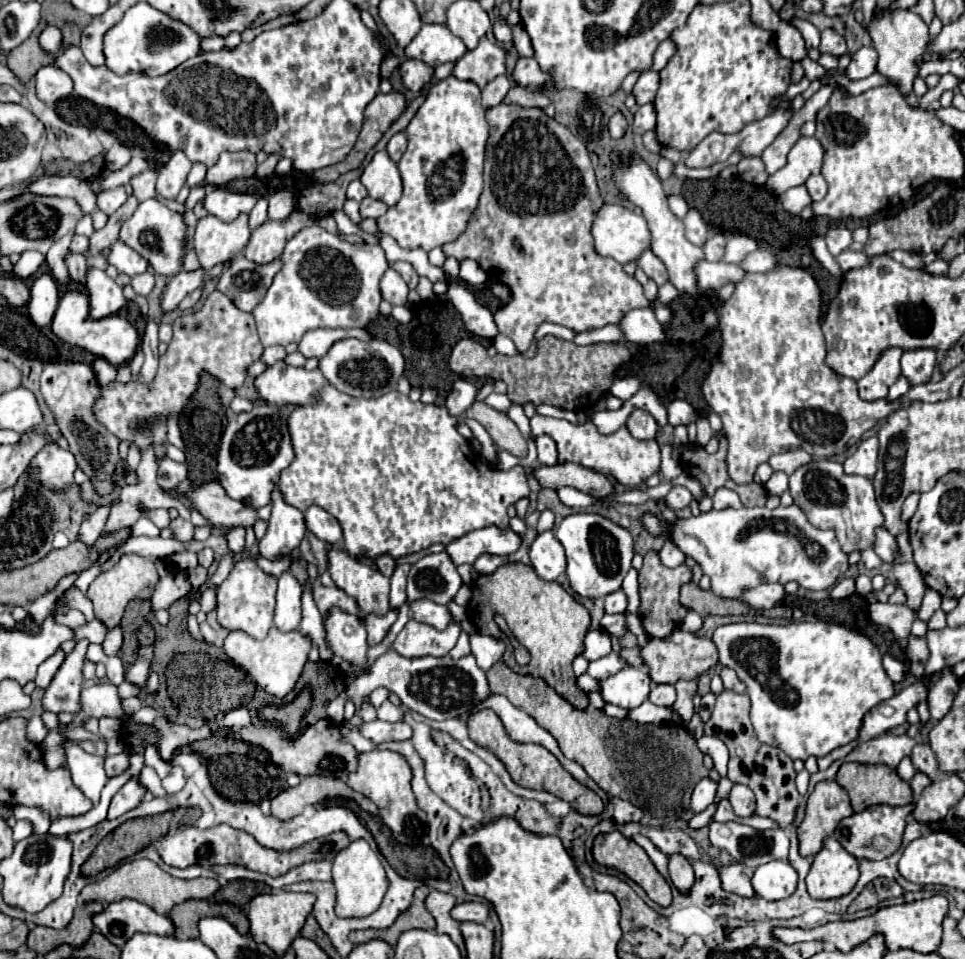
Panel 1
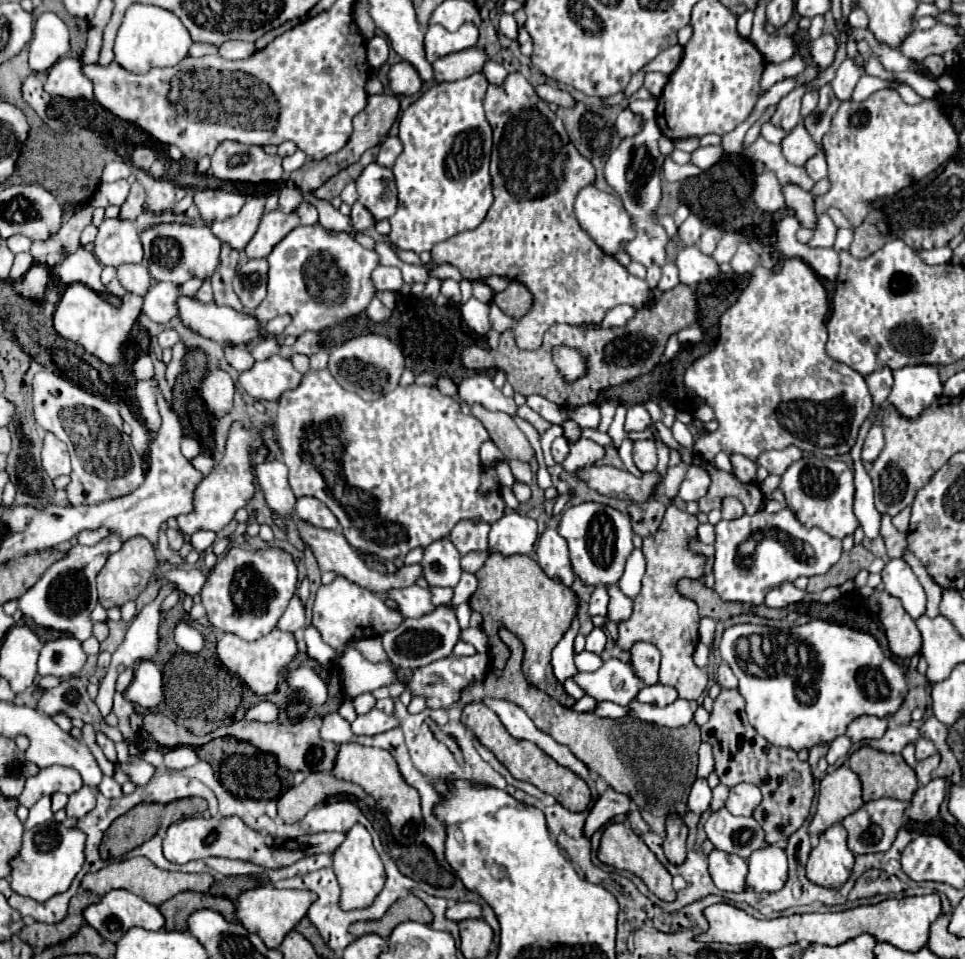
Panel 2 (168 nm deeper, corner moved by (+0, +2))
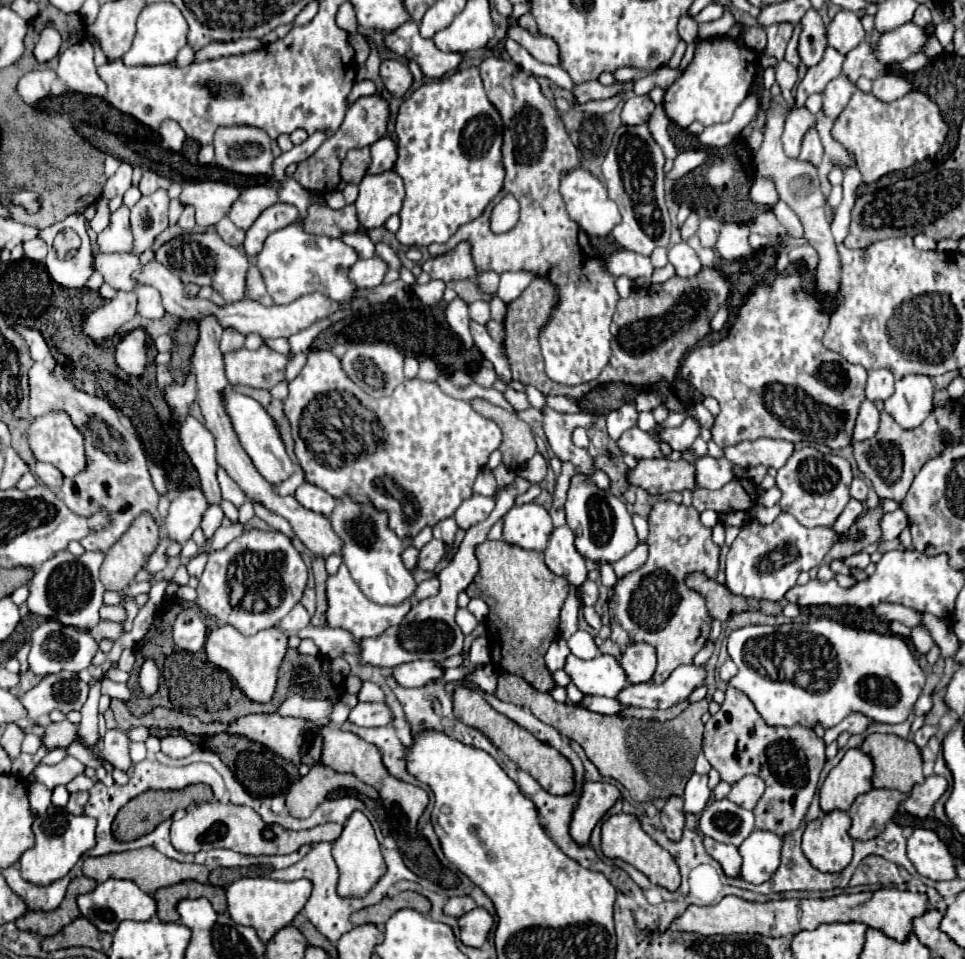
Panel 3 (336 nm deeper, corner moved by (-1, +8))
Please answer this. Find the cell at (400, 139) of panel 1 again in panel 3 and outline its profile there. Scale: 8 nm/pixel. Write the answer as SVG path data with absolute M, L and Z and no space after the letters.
M390 137L378 139L372 147L372 165L368 167L368 173L382 173L394 167L396 163L396 145Z

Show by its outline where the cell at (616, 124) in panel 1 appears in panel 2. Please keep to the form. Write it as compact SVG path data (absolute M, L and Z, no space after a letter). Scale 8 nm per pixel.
M623 109L615 121L615 129L621 139L633 137L643 129L643 119L639 115L635 115L631 109Z

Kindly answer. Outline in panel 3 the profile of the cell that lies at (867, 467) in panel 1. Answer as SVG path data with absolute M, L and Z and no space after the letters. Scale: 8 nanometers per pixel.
M864 401L856 419L856 427L854 427L854 441L862 441L862 439L872 439L878 433L878 419L880 413L874 407L872 401Z

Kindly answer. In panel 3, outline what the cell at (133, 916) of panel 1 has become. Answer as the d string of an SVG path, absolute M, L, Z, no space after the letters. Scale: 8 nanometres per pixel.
M108 879L104 883L100 883L92 893L80 895L78 897L78 907L80 913L100 931L106 933L114 933L116 927L126 921L150 921L156 917L156 901L152 895L144 893L134 881L126 881L126 879Z

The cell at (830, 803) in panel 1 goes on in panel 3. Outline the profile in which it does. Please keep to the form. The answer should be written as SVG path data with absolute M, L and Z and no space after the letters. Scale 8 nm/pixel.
M848 749L848 751L844 753L842 761L828 773L826 781L824 781L822 787L820 787L820 809L822 809L824 813L836 811L836 809L848 811L858 795L864 795L866 791L872 789L872 783L870 783L870 779L872 779L872 769L874 769L872 759L870 759L866 753L862 753L860 749Z

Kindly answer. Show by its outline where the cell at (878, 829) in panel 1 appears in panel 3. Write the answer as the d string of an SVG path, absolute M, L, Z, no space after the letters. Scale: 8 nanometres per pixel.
M872 789L860 797L856 797L854 805L848 809L852 819L850 837L858 841L868 841L886 829L886 823L896 815L904 793L892 789Z

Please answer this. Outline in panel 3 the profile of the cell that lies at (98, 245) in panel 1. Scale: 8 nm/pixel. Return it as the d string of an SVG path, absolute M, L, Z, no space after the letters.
M144 171L144 173L142 173L142 179L140 179L140 183L138 183L138 189L140 189L142 195L150 195L150 193L154 193L154 191L160 189L160 187L168 189L168 185L170 185L168 179L156 175L154 171Z

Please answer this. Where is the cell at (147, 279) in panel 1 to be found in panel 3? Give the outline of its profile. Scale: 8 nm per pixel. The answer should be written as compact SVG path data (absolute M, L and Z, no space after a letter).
M110 253L110 255L96 255L94 269L104 275L104 281L110 283L114 289L134 291L140 283L134 283L132 273L142 267L140 257L132 253Z

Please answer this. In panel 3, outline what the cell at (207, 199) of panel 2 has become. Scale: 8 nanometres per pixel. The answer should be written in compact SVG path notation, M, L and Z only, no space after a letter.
M198 181L186 183L180 195L184 205L194 205L196 223L200 227L214 227L238 201L240 191L226 183L216 181Z

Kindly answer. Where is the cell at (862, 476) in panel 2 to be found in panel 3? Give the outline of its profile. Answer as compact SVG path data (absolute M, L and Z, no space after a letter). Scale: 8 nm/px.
M854 479L852 485L850 485L850 495L854 499L858 499L860 503L866 503L868 501L868 485L864 479Z

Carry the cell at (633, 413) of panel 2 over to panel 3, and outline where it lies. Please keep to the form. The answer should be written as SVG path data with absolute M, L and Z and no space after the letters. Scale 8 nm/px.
M624 403L620 409L608 413L608 435L616 441L624 431L632 429L636 425L638 411L632 403Z

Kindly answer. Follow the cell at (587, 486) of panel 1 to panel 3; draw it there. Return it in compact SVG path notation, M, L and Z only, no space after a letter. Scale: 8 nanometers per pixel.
M666 457L638 461L634 469L628 471L626 479L636 487L642 487L650 495L662 495L668 491L694 489L694 465L680 461L670 461Z

